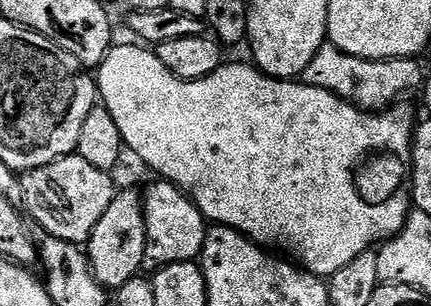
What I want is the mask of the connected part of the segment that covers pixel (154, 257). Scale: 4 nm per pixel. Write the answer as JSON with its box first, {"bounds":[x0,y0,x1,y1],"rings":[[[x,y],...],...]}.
{"bounds":[144,181,208,269],"rings":[[[154,181],[147,191],[144,191],[144,210],[146,212],[146,261],[150,269],[167,267],[173,263],[193,263],[201,256],[208,230],[208,220],[200,213],[200,209],[174,183],[169,181]]]}

